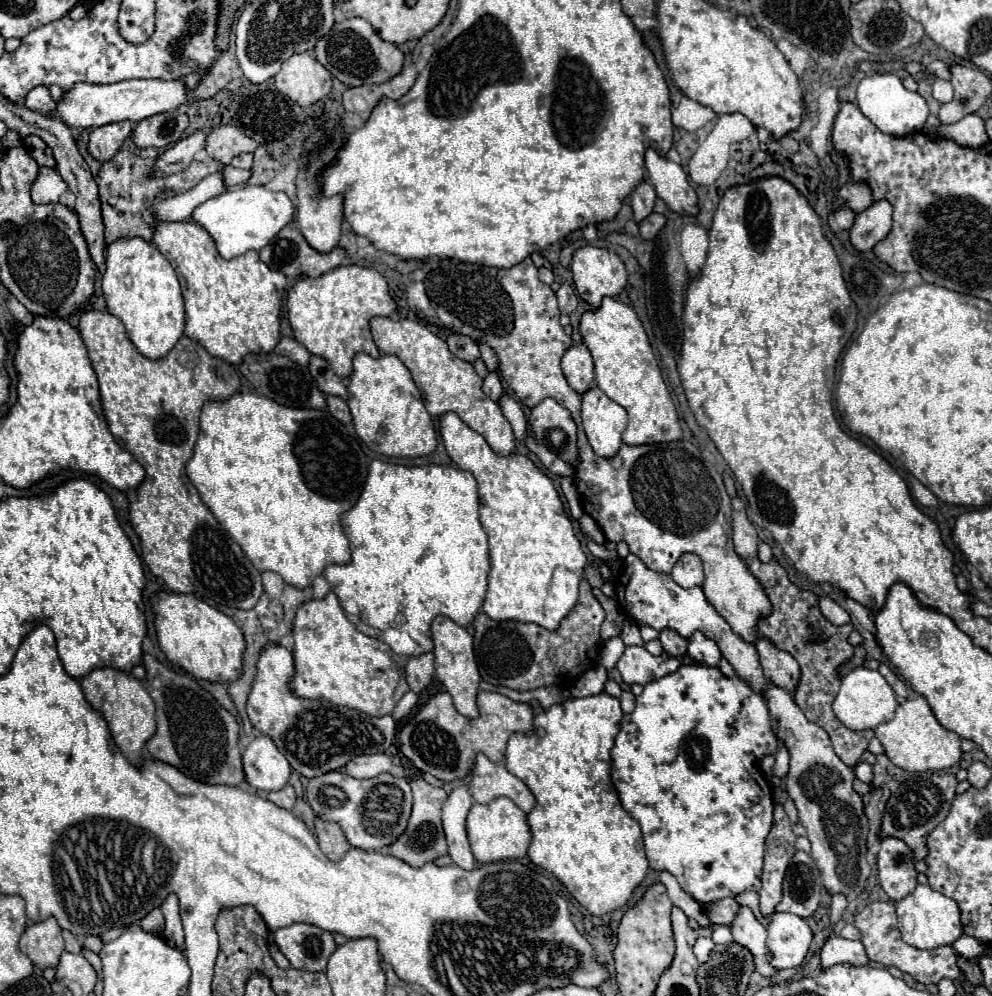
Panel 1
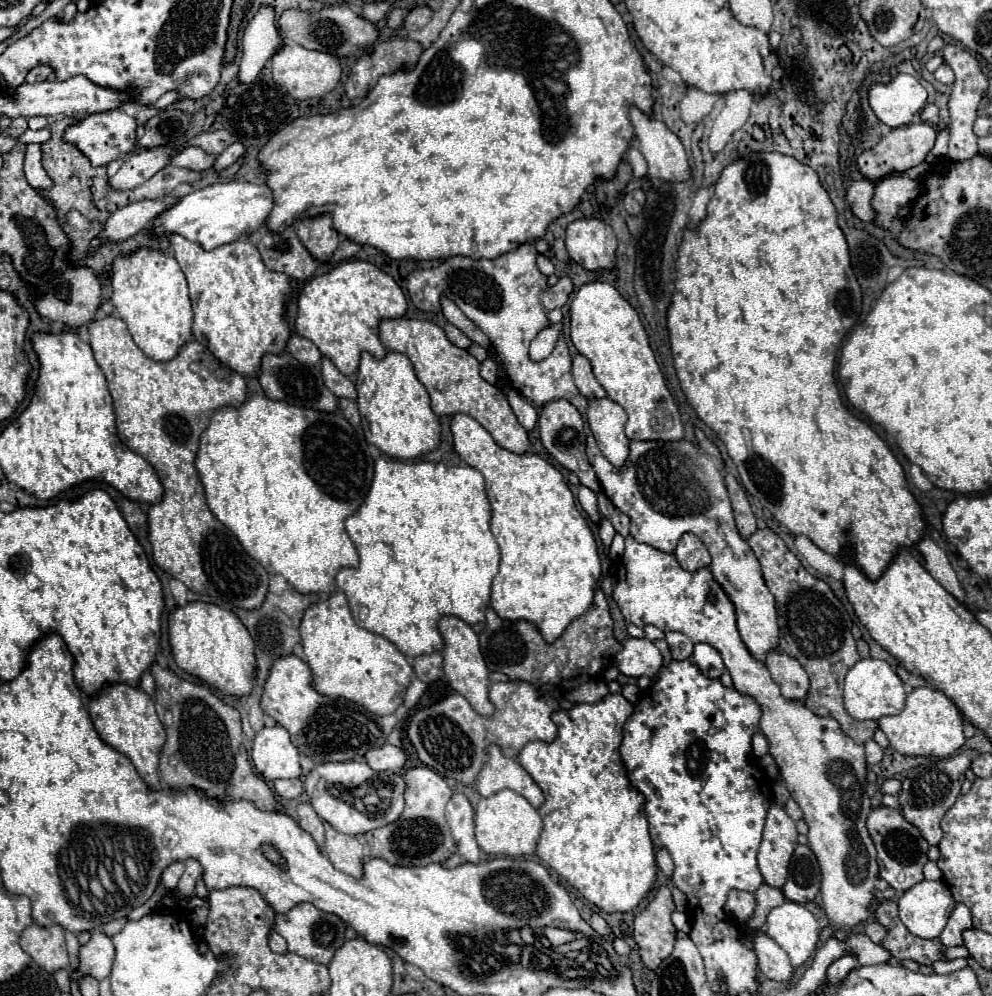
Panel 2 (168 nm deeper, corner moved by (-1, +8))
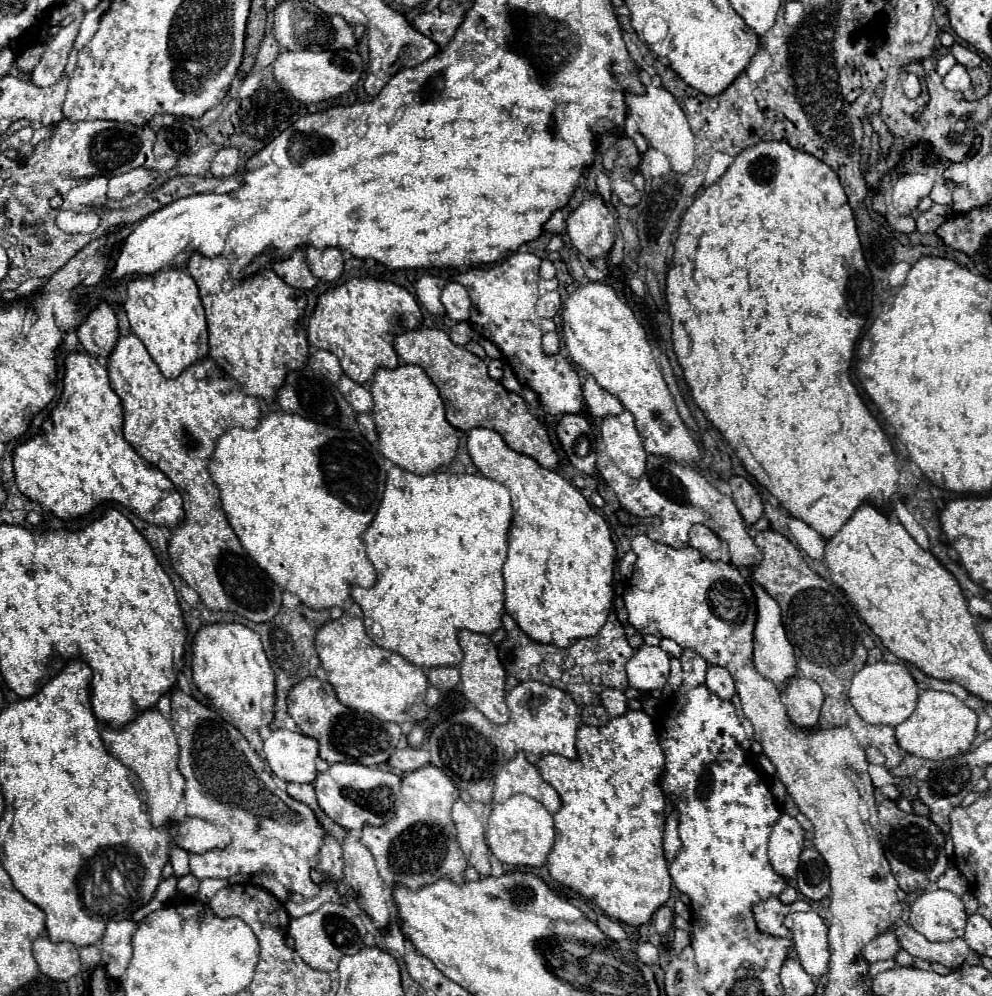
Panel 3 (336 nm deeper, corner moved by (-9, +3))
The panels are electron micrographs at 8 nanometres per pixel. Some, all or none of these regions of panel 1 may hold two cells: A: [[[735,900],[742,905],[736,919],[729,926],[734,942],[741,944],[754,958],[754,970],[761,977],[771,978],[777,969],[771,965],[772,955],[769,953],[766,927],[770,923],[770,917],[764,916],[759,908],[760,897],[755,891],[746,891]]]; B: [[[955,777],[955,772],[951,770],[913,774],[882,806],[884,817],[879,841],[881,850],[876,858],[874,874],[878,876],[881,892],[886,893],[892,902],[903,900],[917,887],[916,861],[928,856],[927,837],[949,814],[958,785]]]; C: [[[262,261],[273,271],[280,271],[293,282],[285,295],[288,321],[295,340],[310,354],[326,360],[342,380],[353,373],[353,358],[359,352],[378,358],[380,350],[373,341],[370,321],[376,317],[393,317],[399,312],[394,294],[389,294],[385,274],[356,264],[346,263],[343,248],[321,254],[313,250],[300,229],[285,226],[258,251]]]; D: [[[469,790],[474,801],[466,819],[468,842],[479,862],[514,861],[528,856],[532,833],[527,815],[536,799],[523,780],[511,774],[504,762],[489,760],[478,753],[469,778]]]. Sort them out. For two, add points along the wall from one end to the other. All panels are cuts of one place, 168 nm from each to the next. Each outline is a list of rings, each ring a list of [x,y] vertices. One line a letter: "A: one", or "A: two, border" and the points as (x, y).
A: two, border (742, 906), (745, 905), (765, 927)
B: two, border (880, 838), (882, 836), (899, 837), (911, 848), (916, 860)
C: two, border (345, 263), (316, 277), (301, 277), (293, 282)
D: two, border (473, 804), (487, 803), (496, 797), (506, 796), (527, 813)

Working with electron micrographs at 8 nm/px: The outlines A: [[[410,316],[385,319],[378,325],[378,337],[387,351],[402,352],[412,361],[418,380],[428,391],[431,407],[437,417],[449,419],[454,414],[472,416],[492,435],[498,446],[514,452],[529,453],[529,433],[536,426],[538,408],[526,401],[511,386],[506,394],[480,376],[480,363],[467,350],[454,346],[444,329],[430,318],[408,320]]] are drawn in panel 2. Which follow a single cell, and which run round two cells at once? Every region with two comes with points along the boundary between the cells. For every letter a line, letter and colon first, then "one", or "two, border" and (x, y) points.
A: two, border (506, 394), (507, 402), (517, 421), (529, 432)

